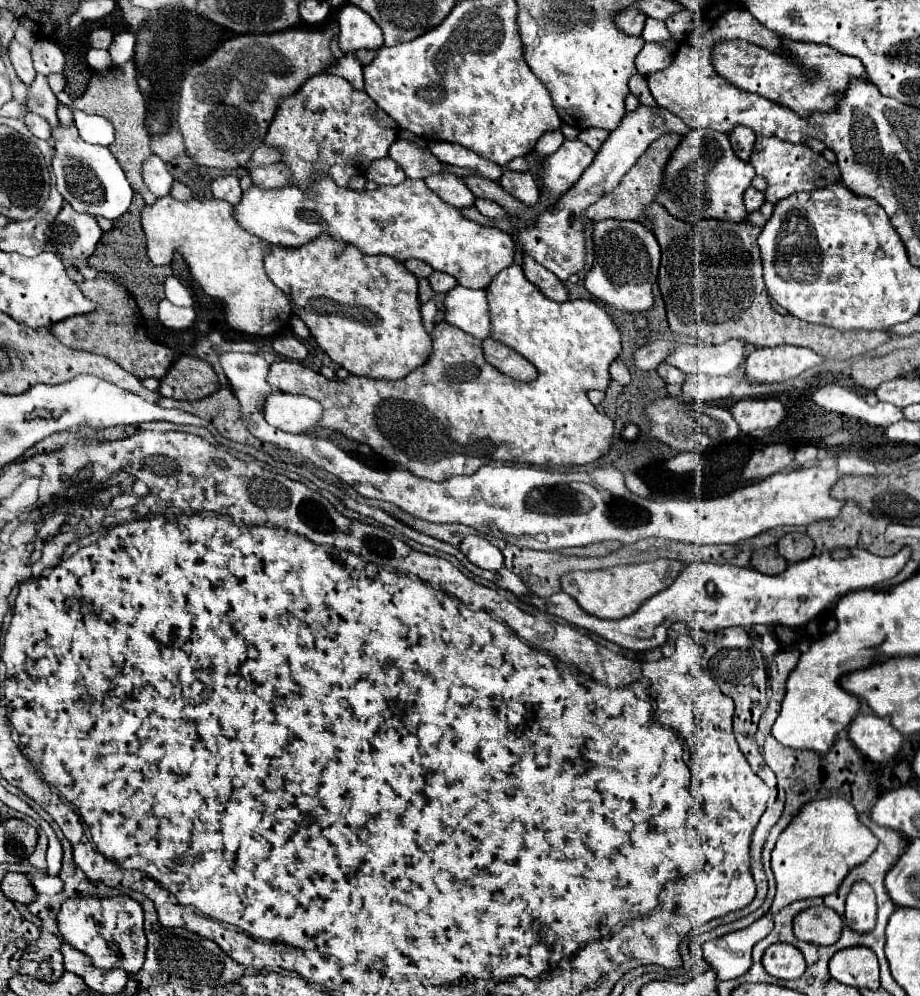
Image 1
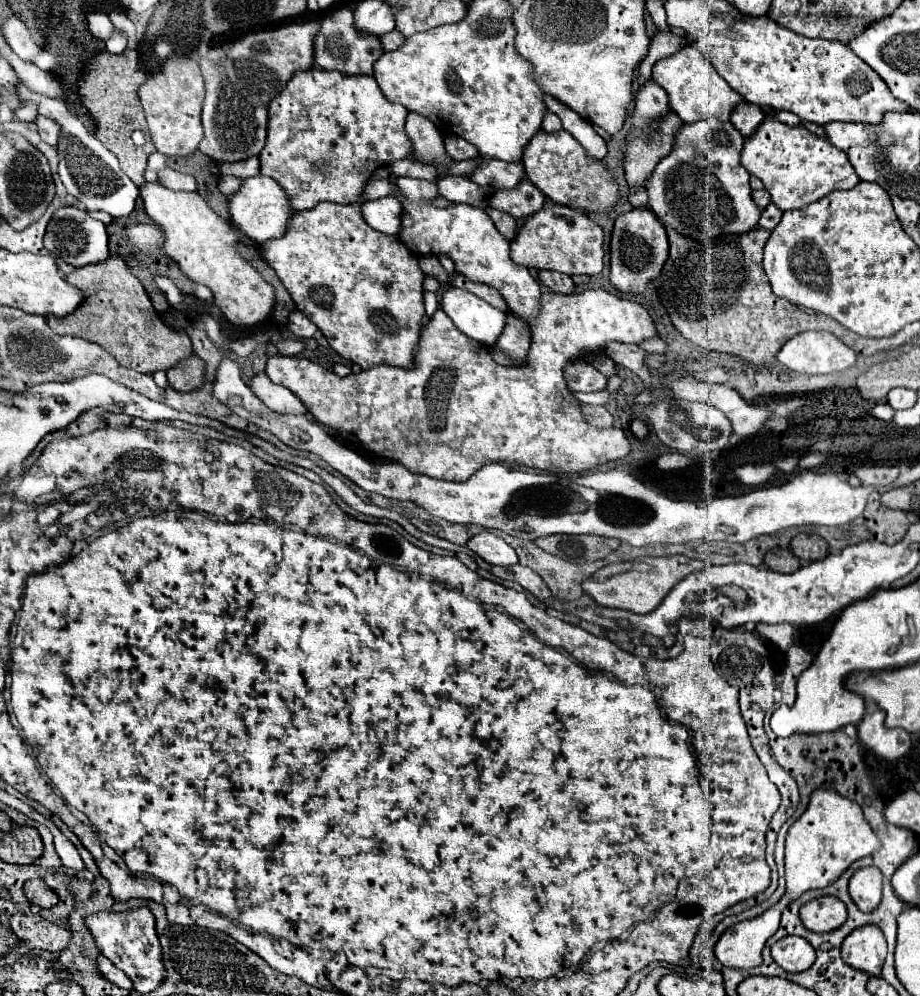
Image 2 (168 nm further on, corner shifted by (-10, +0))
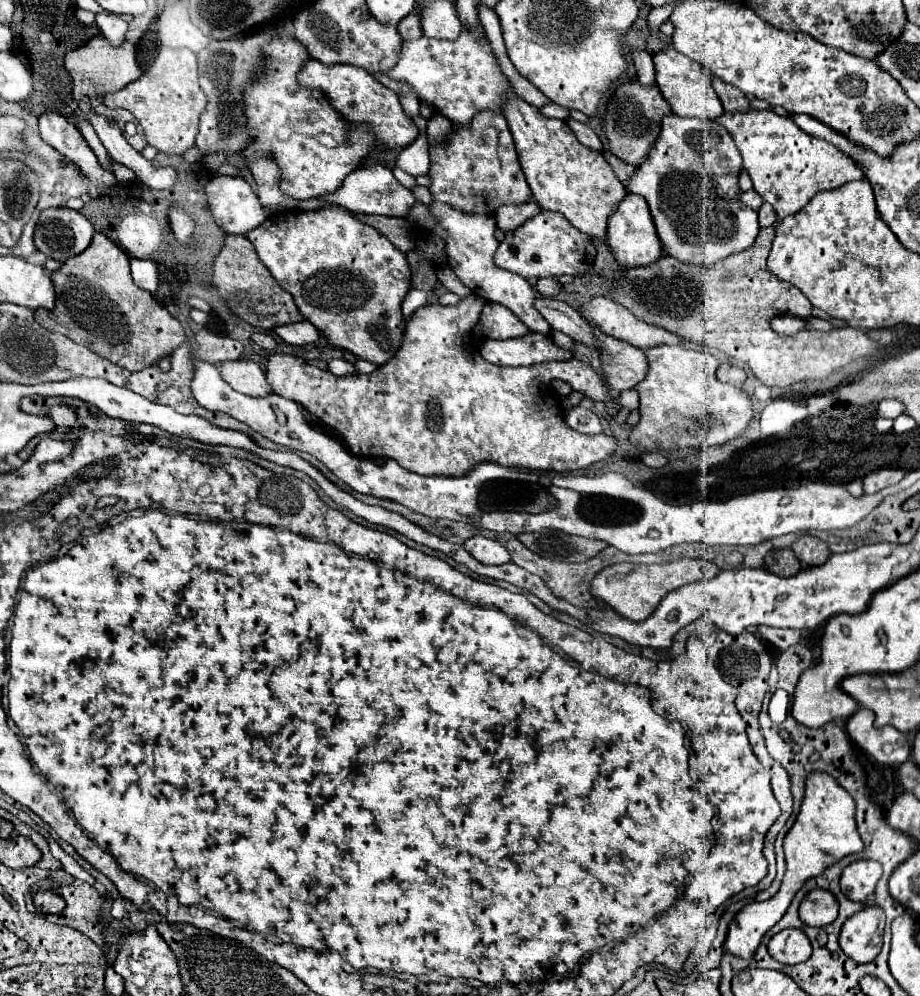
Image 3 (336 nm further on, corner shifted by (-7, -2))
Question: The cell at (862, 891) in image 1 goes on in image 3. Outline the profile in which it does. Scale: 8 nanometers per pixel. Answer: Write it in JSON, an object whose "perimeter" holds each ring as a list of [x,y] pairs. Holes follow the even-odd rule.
{"perimeter":[[[854,860],[850,862],[840,876],[840,886],[846,898],[854,902],[866,902],[874,892],[876,882],[882,876],[882,864],[876,860]]]}

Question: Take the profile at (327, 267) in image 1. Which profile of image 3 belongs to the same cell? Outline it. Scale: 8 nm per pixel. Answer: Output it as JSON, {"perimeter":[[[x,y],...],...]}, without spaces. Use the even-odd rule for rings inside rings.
{"perimeter":[[[326,206],[314,212],[294,208],[272,214],[262,226],[250,230],[246,238],[254,244],[260,260],[266,264],[278,284],[294,296],[300,314],[320,332],[324,332],[330,344],[350,350],[358,358],[370,360],[378,366],[386,364],[396,354],[404,332],[400,304],[410,290],[410,268],[404,252],[400,252],[386,236],[356,220],[348,210]]]}

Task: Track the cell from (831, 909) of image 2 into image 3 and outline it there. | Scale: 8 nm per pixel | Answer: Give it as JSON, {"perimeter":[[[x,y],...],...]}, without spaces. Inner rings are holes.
{"perimeter":[[[814,888],[806,894],[806,898],[800,904],[800,918],[806,926],[826,926],[834,922],[838,916],[838,902],[836,898],[822,888]]]}

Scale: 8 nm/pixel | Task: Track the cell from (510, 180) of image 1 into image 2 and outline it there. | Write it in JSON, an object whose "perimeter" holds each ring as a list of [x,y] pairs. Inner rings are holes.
{"perimeter":[[[523,178],[521,184],[517,184],[515,188],[497,190],[489,200],[489,206],[507,212],[513,218],[527,218],[539,212],[543,204],[545,204],[545,194],[537,186],[533,186],[527,178]]]}

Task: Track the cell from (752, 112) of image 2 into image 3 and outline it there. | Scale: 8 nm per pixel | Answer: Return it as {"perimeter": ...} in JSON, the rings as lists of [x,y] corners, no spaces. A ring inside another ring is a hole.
{"perimeter":[[[712,74],[712,82],[714,82],[714,90],[716,90],[716,94],[718,94],[724,110],[734,112],[734,110],[746,110],[746,108],[750,108],[750,102],[748,102],[746,94],[742,94],[742,90],[738,90],[732,84],[726,84],[724,80],[720,80],[714,74]]]}

